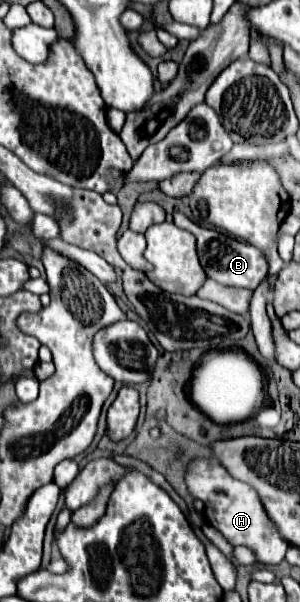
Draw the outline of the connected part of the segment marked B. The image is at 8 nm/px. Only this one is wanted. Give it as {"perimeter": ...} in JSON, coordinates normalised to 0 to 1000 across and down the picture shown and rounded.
{"perimeter":[[[583,354],[583,374],[643,387],[650,397],[657,397],[657,424],[663,424],[663,434],[670,434],[670,444],[677,450],[690,453],[697,463],[750,473],[750,477],[817,477],[817,480],[857,480],[857,473],[890,460],[890,447],[897,447],[897,437],[890,437],[890,427],[877,424],[877,417],[863,417],[857,410],[843,410],[837,404],[810,404],[810,400],[790,400],[737,384],[717,384],[717,380],[683,380],[643,367],[630,367],[610,354]]]}

